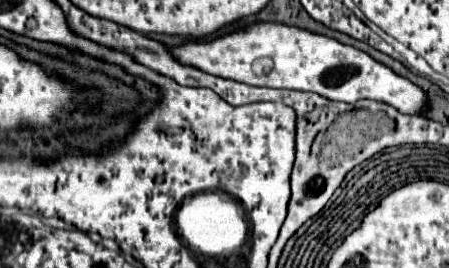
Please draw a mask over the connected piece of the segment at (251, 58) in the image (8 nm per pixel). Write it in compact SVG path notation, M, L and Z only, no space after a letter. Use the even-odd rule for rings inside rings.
M257 23L245 31L235 31L207 43L185 43L175 47L173 55L181 63L201 67L205 73L257 87L313 91L331 101L343 103L357 103L359 99L383 101L407 115L423 115L431 109L427 93L367 53L351 45L343 45L331 37L281 23Z

